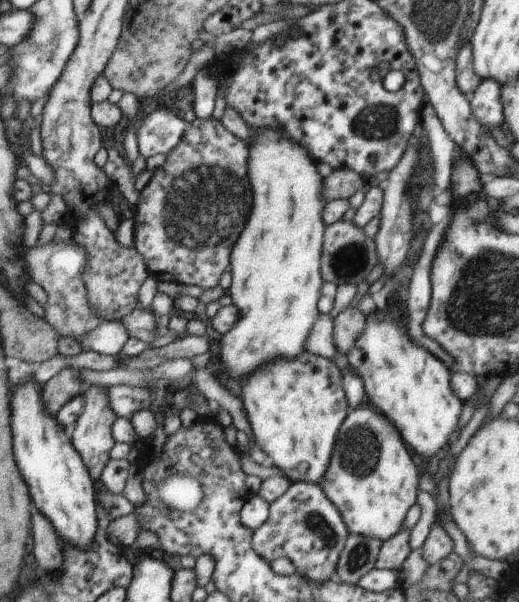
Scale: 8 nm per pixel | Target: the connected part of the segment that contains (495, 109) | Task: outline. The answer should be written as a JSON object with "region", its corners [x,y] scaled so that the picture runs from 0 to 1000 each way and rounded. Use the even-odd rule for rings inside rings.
{"region":[[[954,130],[933,131],[913,151],[906,166],[908,184],[915,198],[942,218],[946,211],[963,211],[969,204],[965,173],[965,141]]]}

